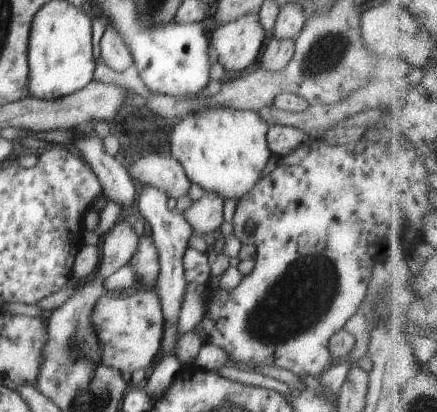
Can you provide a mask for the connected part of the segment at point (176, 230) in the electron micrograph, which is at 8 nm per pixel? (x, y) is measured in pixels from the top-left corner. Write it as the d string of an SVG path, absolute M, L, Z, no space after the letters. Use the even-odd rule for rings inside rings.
M147 186L142 189L138 196L139 216L144 217L148 226L148 232L152 235L152 242L158 250L158 262L160 262L160 274L157 278L157 284L154 286L160 298L163 312L162 320L165 321L165 331L162 332L163 341L161 342L160 355L176 355L176 344L178 344L178 318L180 318L180 309L184 300L184 294L188 284L184 278L184 266L182 266L182 256L188 247L188 240L192 236L193 229L184 217L175 211L170 211L166 205L168 196L166 192L158 190L156 186Z

